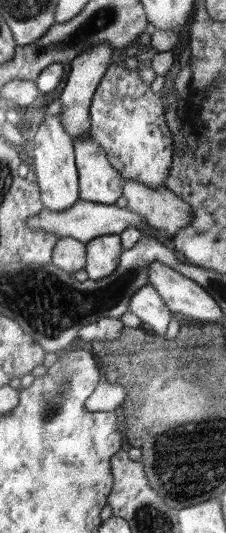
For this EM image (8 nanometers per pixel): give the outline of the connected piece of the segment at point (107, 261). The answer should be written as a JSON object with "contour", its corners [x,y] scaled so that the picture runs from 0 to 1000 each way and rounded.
{"contour":[[[527,439],[451,441],[389,452],[372,501],[389,522],[429,527],[500,514],[527,497],[544,469]]]}

